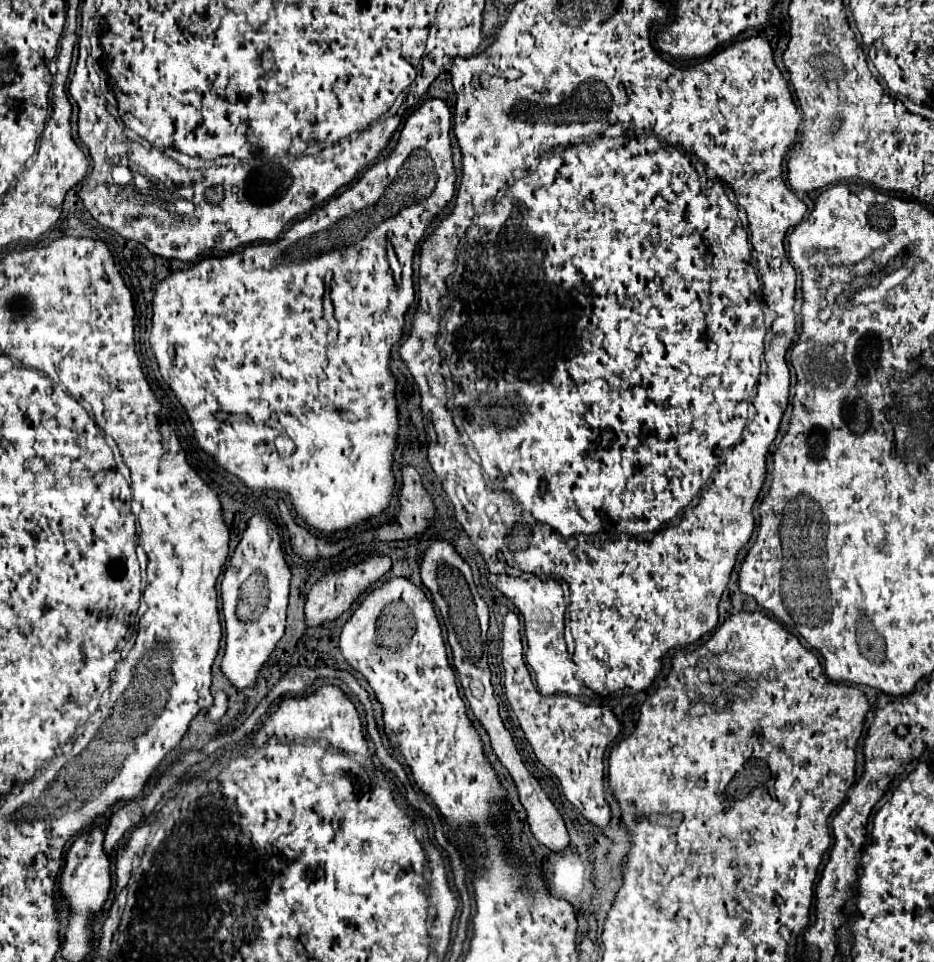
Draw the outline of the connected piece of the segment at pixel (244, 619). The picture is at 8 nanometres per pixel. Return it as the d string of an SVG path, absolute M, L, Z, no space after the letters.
M256 513L250 519L248 529L244 531L244 535L234 551L234 557L230 559L230 565L222 577L220 591L222 591L222 611L224 611L224 621L226 621L226 649L224 649L220 669L222 669L224 677L238 691L244 691L256 683L256 677L258 677L262 665L266 663L266 659L270 657L270 653L274 651L274 647L278 645L278 641L284 635L290 569L284 561L280 543L282 541L280 541L280 533L278 533L278 525L270 523L270 519L264 513Z

